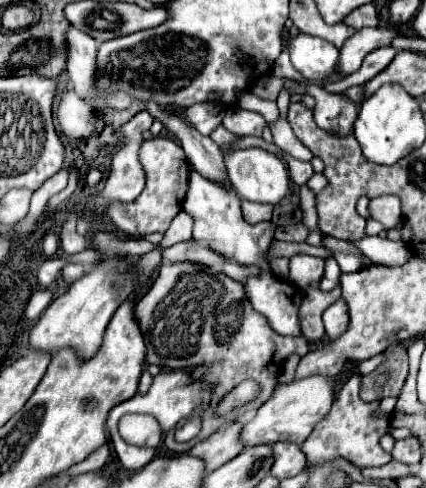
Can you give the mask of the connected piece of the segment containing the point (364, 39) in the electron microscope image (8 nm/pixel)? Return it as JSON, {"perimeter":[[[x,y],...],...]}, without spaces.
{"perimeter":[[[367,27],[367,29],[357,31],[339,49],[341,55],[339,55],[339,65],[335,65],[335,71],[339,75],[355,73],[361,67],[361,61],[367,53],[371,53],[379,47],[387,47],[391,43],[391,39],[397,35],[399,33],[391,27]]]}

